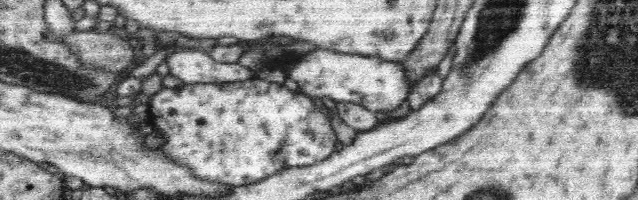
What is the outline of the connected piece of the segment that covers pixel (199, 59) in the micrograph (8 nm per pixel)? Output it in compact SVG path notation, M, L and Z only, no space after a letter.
M179 49L167 57L169 73L185 84L235 83L255 79L255 73L237 63L217 63L203 51Z

